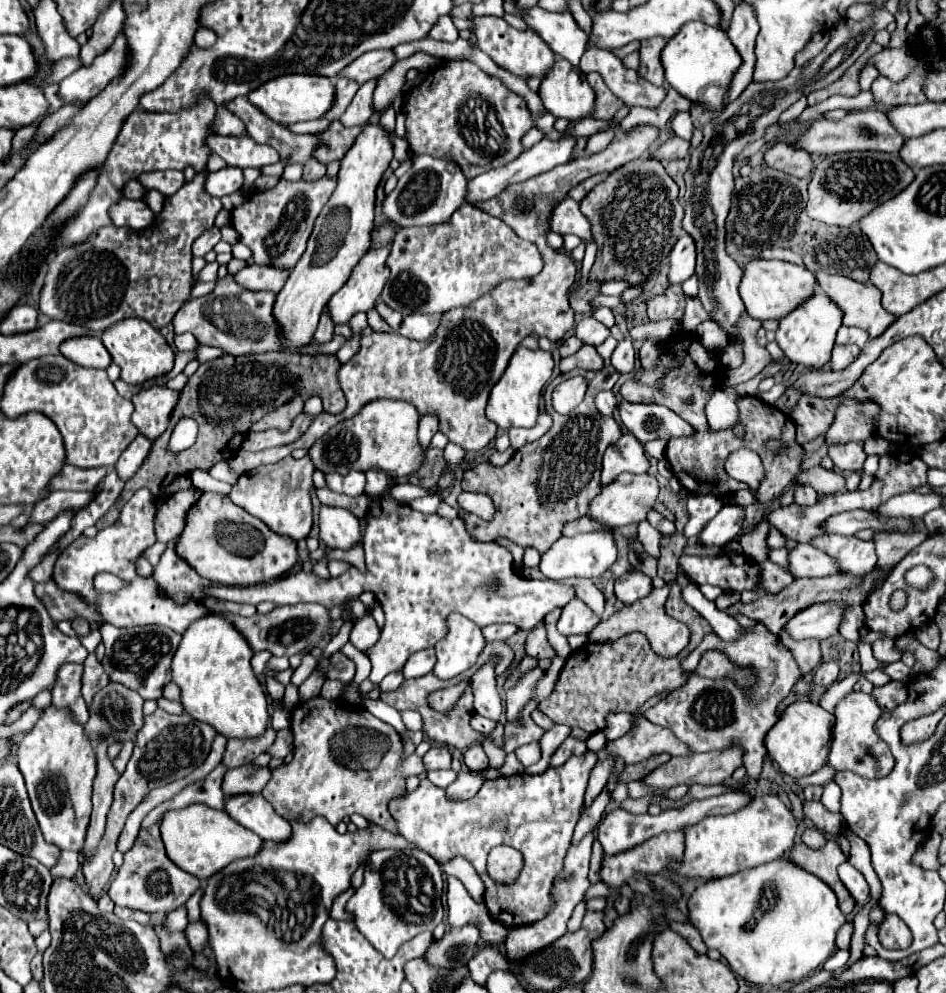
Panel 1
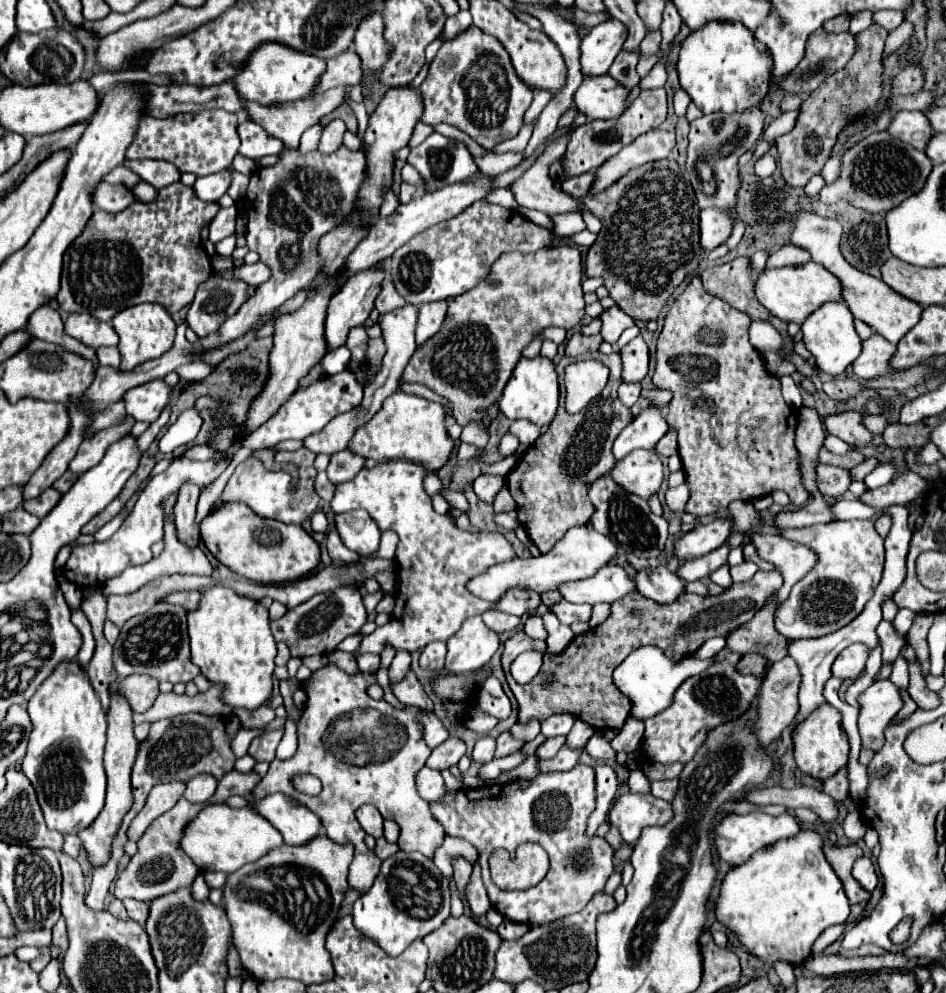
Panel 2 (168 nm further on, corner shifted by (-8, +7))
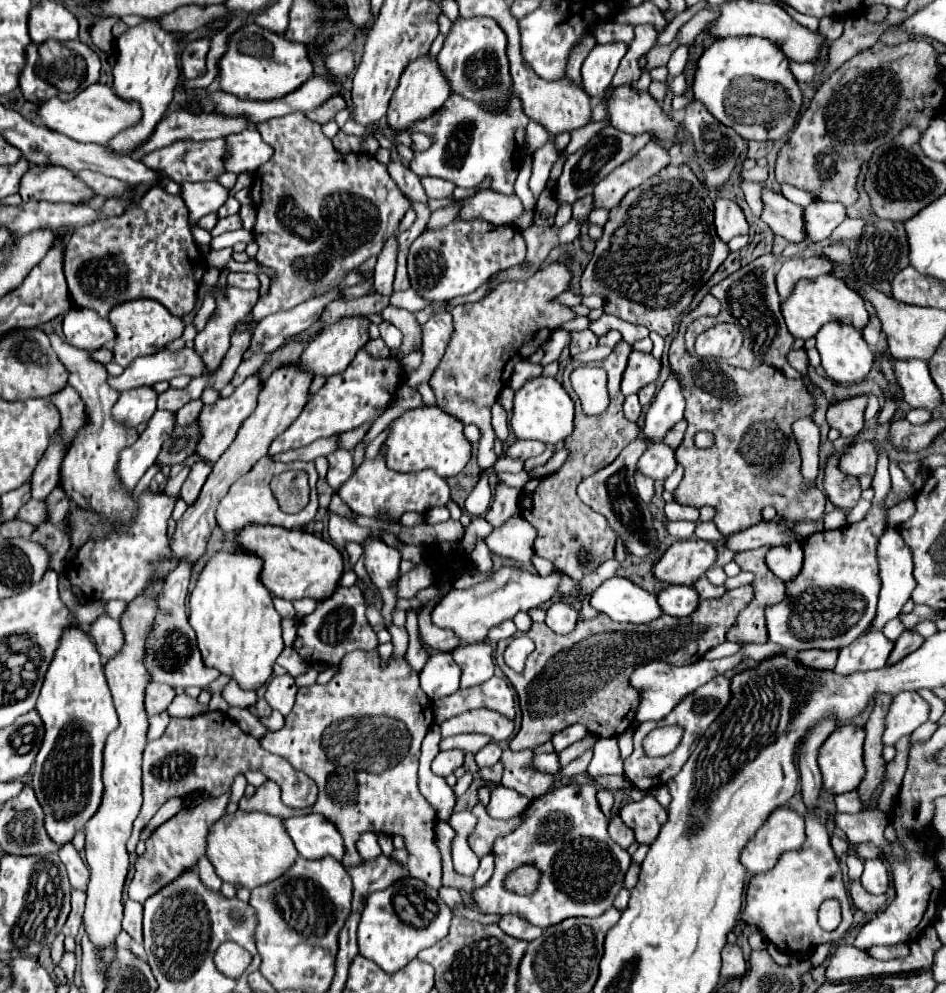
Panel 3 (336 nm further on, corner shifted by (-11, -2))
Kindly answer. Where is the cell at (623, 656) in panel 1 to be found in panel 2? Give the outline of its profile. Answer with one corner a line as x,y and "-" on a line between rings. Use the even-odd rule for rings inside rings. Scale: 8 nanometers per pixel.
757,572
745,584
733,584
721,596
697,596
683,594
671,604
657,604
649,598
643,598
639,592
629,592
621,600
611,604
611,616
599,624
597,628
575,636
573,642
557,656
546,652
546,642
531,640
525,632
517,632
505,642
503,650
503,670
507,676
507,684
517,698
519,704
519,722
527,722
531,718
545,720
551,714
573,714
575,718
587,722
593,728
621,728
631,714
631,700
613,684
613,670
629,656
629,652
641,646
659,646
665,656
671,660
683,660
693,654
705,640
715,636
725,636
727,630
733,630
739,624
749,622
767,600
779,592
783,586
781,574
773,572
-
537,650
544,655
539,673
527,684
517,684
511,678
509,666
513,656
521,652

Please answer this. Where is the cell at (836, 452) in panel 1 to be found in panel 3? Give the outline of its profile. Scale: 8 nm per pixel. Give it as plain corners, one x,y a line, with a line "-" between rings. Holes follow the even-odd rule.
866,395
830,403
826,413
828,425
836,427
842,433
842,437
854,437
864,427
864,409
866,409

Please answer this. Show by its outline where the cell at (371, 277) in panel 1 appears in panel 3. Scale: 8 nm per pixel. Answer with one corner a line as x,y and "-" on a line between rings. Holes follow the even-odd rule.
348,317
348,319
342,319
340,323
326,327
314,341
308,343
306,351
302,353
302,357
300,357
302,369
314,377
326,377
326,379
336,373
342,373
350,365
350,361
358,353
358,349
362,349
370,341
368,323
370,321
366,317

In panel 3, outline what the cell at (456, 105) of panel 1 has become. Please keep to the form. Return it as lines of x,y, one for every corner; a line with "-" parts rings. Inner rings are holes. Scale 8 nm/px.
458,17
452,23
450,33
446,35
442,51
438,53
438,63
444,69
448,81
452,83
454,93
460,93
468,99
476,99
490,109
506,103
508,93
512,89
506,57
506,35
500,25
496,25
496,21
492,21
490,17

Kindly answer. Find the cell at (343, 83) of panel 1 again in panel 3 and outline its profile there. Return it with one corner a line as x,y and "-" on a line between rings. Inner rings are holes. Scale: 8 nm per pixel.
186,111
168,113
152,131
148,141
140,145
140,149
134,149
130,157
146,157
148,153
172,145
172,141
206,141
206,139
218,139
226,137
230,133
240,133
242,129
250,127
244,117
222,117
222,115
194,115

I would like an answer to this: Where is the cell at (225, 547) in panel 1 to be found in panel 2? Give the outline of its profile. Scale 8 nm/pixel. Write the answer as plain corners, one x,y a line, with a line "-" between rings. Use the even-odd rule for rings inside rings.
219,504
199,524
207,550
235,574
261,584
283,584
307,576
319,564
319,544
297,524
257,516
247,504

